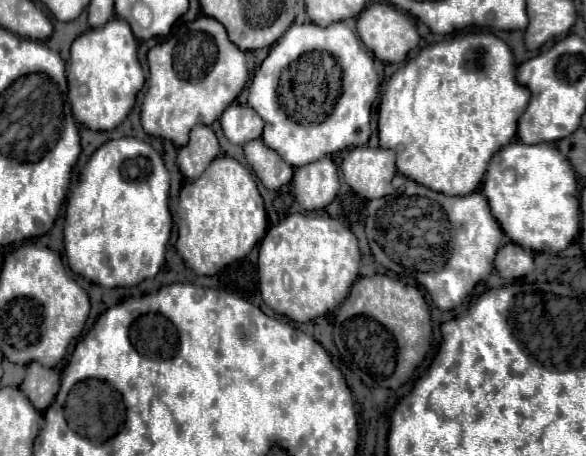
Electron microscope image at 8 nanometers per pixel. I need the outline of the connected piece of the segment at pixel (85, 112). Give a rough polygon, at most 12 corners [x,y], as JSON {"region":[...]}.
{"region":[[124,19],[70,47],[74,119],[112,131],[144,85]]}

